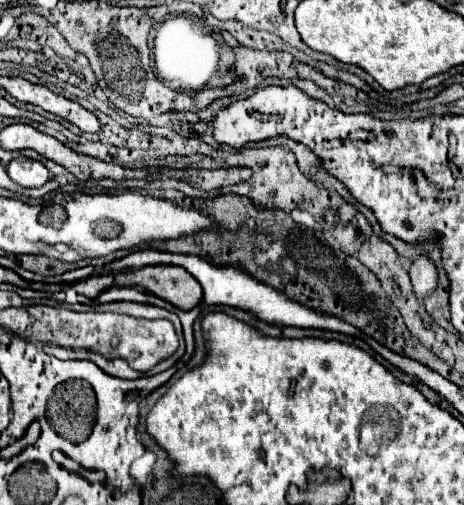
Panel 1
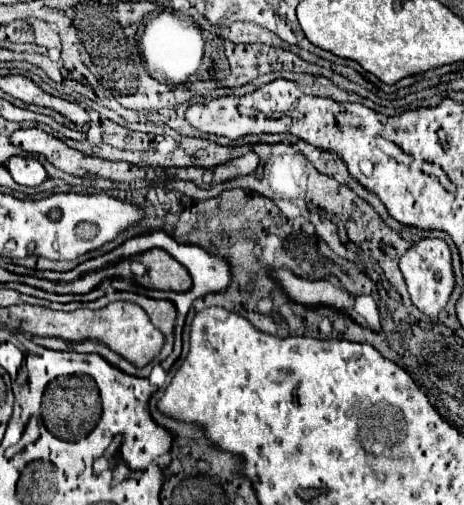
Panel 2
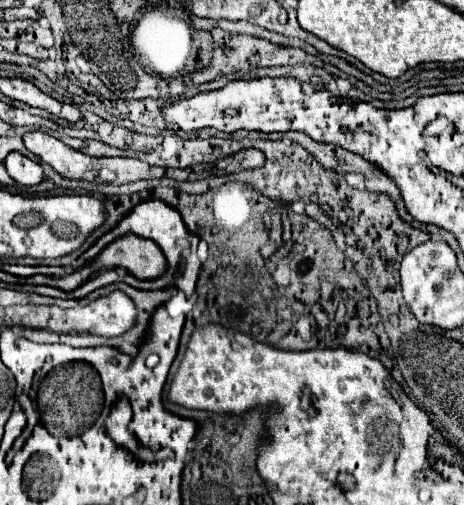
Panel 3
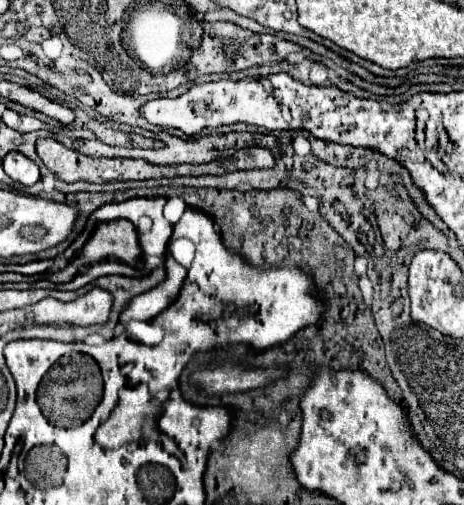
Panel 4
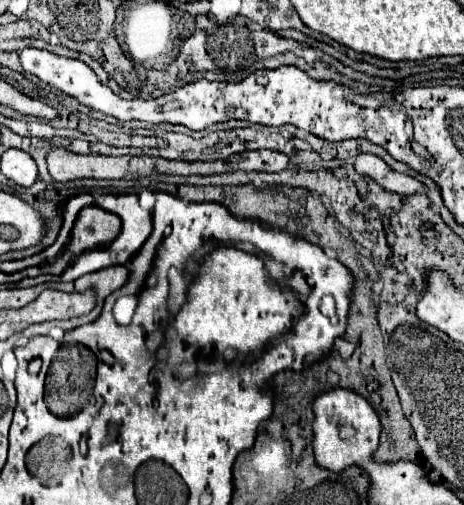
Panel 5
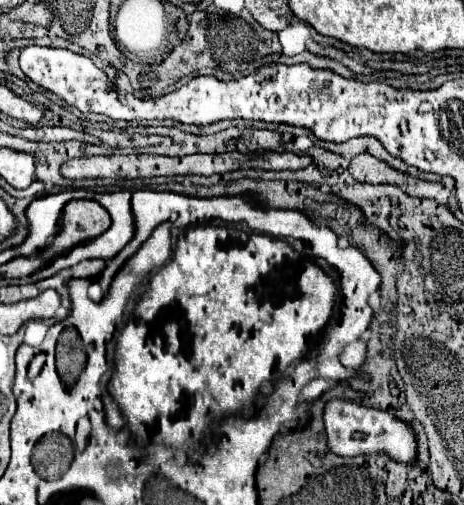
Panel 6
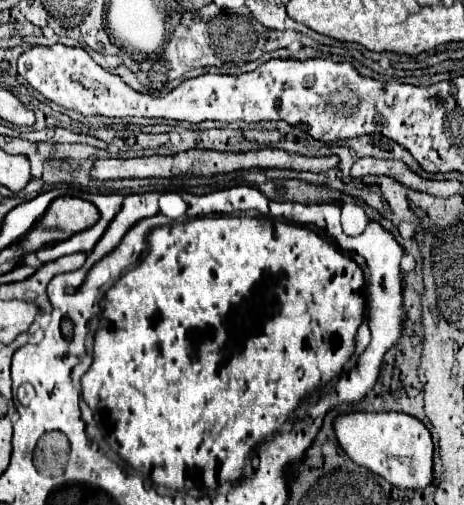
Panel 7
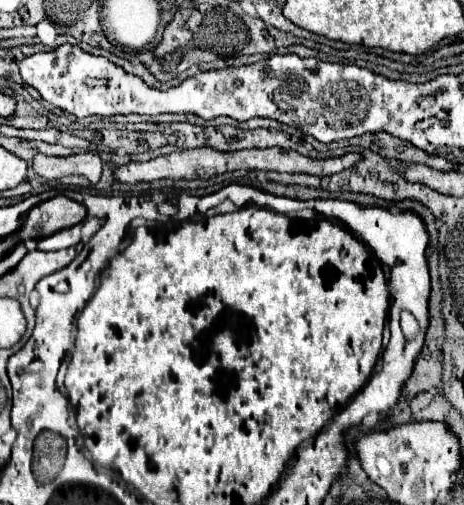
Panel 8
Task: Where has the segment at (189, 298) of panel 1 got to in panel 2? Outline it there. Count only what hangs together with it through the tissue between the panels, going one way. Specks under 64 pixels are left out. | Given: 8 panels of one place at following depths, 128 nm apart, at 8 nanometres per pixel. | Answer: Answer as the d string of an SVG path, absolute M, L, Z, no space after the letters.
M148 250L136 258L146 266L146 274L142 278L134 278L136 284L150 290L172 290L172 292L188 292L192 288L192 278L188 270L176 262L164 250Z

